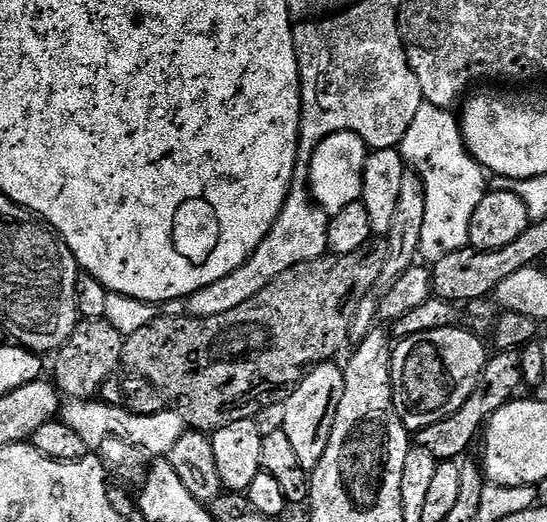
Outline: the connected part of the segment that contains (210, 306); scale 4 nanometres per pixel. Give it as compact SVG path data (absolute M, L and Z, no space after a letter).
M310 144L310 148L297 146L296 170L293 171L293 180L290 183L290 192L286 196L285 206L282 207L272 230L265 236L264 242L257 247L253 255L232 275L205 289L204 297L206 296L207 306L205 309L209 313L222 312L227 306L246 301L285 270L327 253L330 216L314 204L309 193L310 162L315 150L313 144Z

